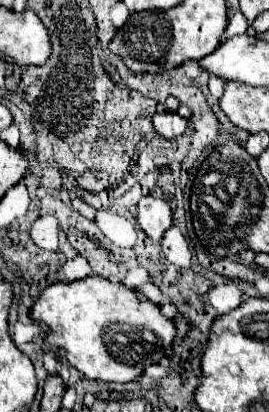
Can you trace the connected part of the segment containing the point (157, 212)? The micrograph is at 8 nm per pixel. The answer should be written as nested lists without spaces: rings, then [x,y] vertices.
[[[142,197],[138,203],[138,215],[136,215],[140,227],[144,233],[160,243],[164,233],[172,227],[172,209],[166,201],[156,197]]]

